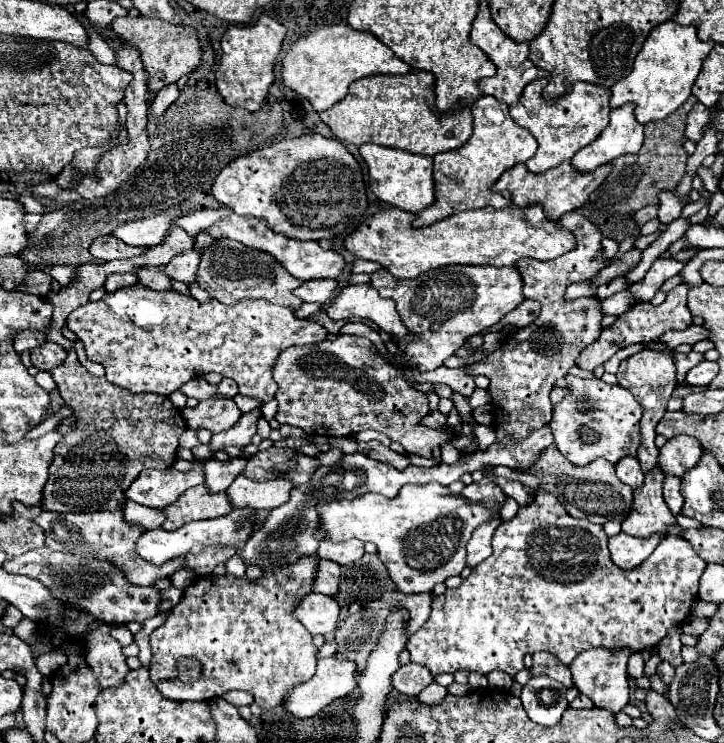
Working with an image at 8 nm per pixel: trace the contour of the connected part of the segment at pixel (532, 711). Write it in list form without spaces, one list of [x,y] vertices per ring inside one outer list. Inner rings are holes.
[[[539,675],[529,679],[529,683],[523,687],[521,703],[531,721],[543,727],[553,727],[561,721],[563,711],[569,707],[565,693],[567,689],[563,683],[553,681],[547,675]]]

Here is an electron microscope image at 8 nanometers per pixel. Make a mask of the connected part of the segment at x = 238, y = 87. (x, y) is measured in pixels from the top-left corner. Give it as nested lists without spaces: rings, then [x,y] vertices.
[[[261,15],[253,25],[231,25],[221,39],[221,63],[215,73],[215,85],[219,95],[231,107],[243,107],[247,111],[257,111],[267,97],[269,85],[273,83],[273,67],[275,59],[281,51],[281,41],[285,37],[285,27],[271,19],[269,15]]]

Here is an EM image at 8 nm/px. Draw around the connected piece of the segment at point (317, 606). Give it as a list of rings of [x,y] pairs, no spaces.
[[[309,593],[295,609],[295,617],[305,625],[311,635],[325,635],[337,627],[339,603],[329,595]]]

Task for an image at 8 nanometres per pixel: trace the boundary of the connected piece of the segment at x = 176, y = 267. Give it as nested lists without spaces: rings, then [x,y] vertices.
[[[189,249],[189,251],[177,255],[175,259],[171,259],[169,265],[165,265],[165,273],[171,279],[183,281],[183,283],[195,283],[197,267],[199,267],[199,253]]]

